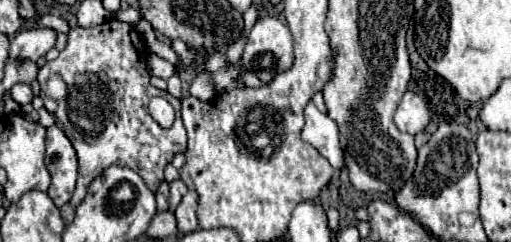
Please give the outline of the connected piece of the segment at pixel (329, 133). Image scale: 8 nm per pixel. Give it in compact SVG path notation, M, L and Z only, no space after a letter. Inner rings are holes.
M311 102L305 108L305 128L301 132L301 138L315 146L331 162L333 168L345 168L343 148L339 146L339 128Z

